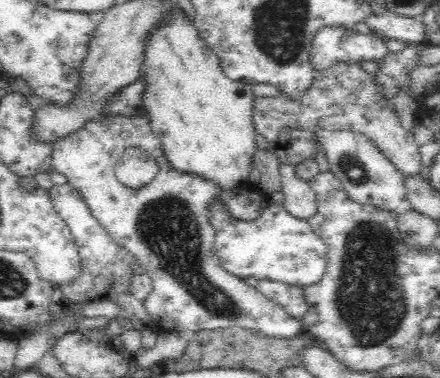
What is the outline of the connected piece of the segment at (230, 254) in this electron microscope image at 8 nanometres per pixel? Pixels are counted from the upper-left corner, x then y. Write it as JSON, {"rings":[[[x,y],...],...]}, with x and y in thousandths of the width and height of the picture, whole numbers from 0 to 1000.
{"rings":[[[486,521],[470,545],[470,566],[489,614],[486,667],[516,720],[550,738],[577,733],[586,743],[641,746],[645,754],[686,767],[707,762],[732,743],[743,709],[743,651],[736,632],[714,614],[700,585],[668,574],[641,537],[618,534],[586,577],[573,587],[557,587],[557,579],[543,579],[518,558],[514,534],[505,532],[505,524]]]}

